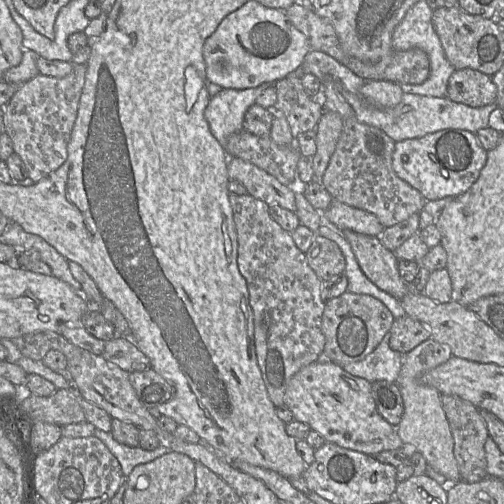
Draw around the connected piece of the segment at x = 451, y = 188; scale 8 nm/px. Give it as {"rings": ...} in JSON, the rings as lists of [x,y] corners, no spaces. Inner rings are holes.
{"rings":[[[445,129],[395,143],[392,168],[396,175],[417,189],[426,200],[459,196],[478,179],[487,161],[487,152],[474,133],[462,129]]]}

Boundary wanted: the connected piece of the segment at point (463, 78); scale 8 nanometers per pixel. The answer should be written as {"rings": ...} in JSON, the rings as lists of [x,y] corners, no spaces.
{"rings":[[[464,68],[449,77],[446,97],[454,102],[481,107],[496,103],[496,96],[497,87],[492,78],[482,72]]]}

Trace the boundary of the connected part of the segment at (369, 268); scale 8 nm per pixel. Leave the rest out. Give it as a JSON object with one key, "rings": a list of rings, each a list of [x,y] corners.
{"rings":[[[342,230],[341,234],[351,245],[358,264],[379,289],[401,301],[411,290],[401,277],[397,258],[394,252],[388,250],[378,236],[368,236],[352,230]]]}

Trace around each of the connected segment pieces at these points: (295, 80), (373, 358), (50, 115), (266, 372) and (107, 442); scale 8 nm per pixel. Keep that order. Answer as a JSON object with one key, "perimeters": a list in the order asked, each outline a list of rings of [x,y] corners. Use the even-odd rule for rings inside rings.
{"perimeters":[[[[286,76],[274,86],[277,100],[270,111],[279,110],[287,119],[296,139],[301,133],[314,130],[324,112],[323,107],[305,92],[301,76]]],[[[387,333],[380,344],[358,362],[340,365],[351,375],[361,377],[370,383],[376,381],[397,382],[402,367],[402,353],[389,346],[390,334]]],[[[73,64],[71,73],[62,78],[39,73],[23,83],[4,106],[5,133],[34,183],[57,170],[67,159],[67,145],[77,117],[86,71],[87,64]]],[[[229,194],[238,240],[238,268],[245,278],[249,305],[253,313],[253,343],[268,396],[275,407],[284,405],[284,394],[293,377],[303,367],[317,361],[324,351],[322,314],[325,302],[321,299],[322,280],[309,266],[306,255],[295,244],[291,234],[269,214],[269,205],[250,194]]],[[[97,428],[93,436],[98,438],[116,457],[121,466],[122,473],[126,478],[128,478],[135,466],[151,462],[166,453],[174,452],[162,445],[159,445],[156,449],[151,451],[144,450],[139,446],[126,446],[117,442],[110,432],[105,432]]]]}

